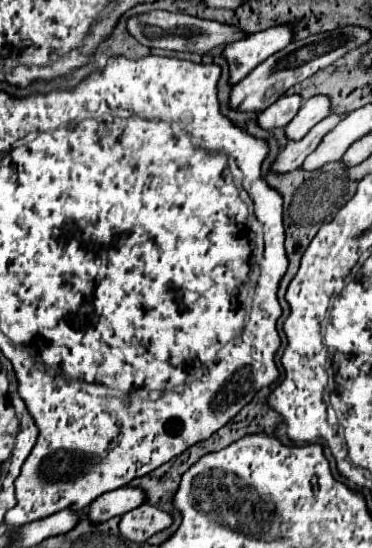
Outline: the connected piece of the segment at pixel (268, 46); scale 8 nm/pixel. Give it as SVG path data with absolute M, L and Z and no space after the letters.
M276 26L264 32L248 34L244 40L236 40L226 44L222 56L228 60L230 78L228 82L234 86L244 76L250 74L260 62L264 62L274 52L282 50L288 42L292 42L292 28L290 26Z

